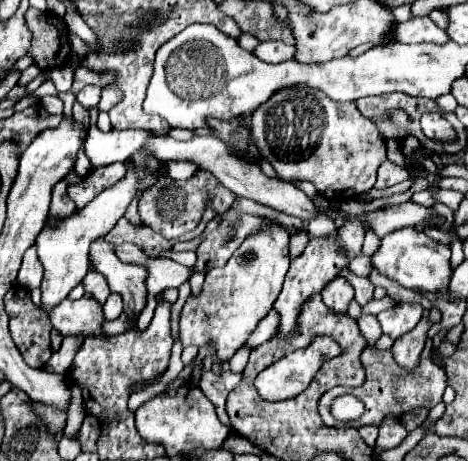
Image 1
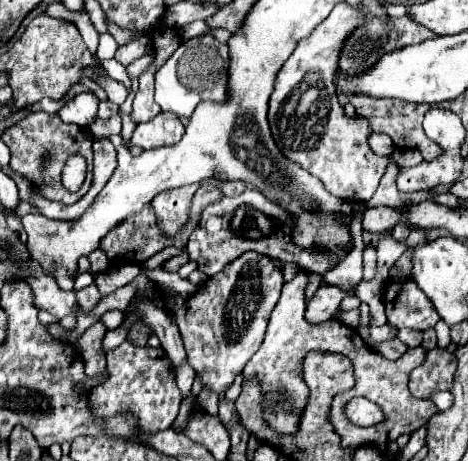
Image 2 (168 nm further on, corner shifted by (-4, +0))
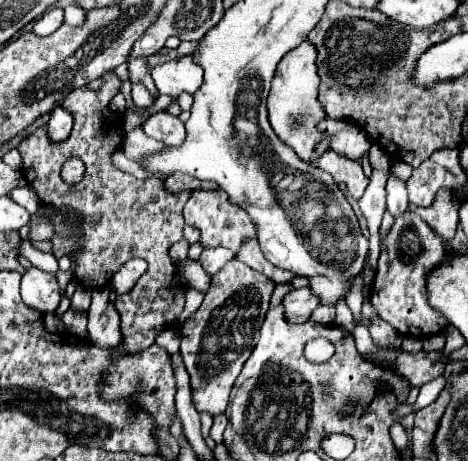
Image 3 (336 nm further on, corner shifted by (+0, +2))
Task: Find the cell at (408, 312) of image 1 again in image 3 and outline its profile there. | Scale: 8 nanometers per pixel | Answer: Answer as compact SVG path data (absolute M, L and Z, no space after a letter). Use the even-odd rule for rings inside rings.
M411 208L397 216L387 238L383 240L379 268L373 280L369 302L375 314L389 322L403 336L427 338L445 330L449 326L447 318L427 302L427 276L437 264L443 262L443 258L443 240L425 220L421 220Z

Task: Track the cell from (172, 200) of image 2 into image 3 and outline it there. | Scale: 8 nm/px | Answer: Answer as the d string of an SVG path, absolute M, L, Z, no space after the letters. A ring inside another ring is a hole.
M171 174L167 180L165 180L165 186L167 190L171 192L181 192L181 190L195 190L195 188L205 188L205 190L215 190L217 184L215 182L201 182L193 176L187 176L187 174Z

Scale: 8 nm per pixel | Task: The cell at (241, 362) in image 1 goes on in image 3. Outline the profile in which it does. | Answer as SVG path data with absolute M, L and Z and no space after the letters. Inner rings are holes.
M220 414L213 418L213 425L210 429L209 436L216 442L222 443L223 442L223 433L228 424L229 420L226 415Z

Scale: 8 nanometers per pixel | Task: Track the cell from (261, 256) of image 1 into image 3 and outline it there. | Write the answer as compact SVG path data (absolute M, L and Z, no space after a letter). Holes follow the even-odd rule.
M233 258L213 276L211 288L205 294L201 308L181 326L181 330L179 330L181 356L185 362L185 368L191 376L191 390L193 390L191 398L193 398L197 412L207 412L211 416L217 416L227 410L229 392L233 388L233 382L237 380L243 364L247 362L247 356L251 356L251 352L259 340L259 328L269 310L269 300L271 300L273 288L275 288L275 282L271 282L263 274L251 270L249 266L245 266L243 262Z

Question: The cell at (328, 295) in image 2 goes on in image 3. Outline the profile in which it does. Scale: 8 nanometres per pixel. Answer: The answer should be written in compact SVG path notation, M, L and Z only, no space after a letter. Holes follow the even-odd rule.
M299 288L299 290L291 290L285 294L283 298L283 314L287 316L287 322L307 322L311 312L319 306L319 300L315 300L315 296L311 296L309 288Z

